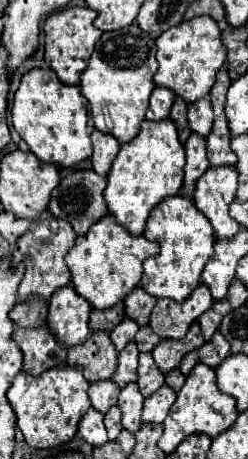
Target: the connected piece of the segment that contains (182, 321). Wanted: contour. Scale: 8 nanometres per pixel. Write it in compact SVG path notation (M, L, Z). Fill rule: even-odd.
M199 285L181 305L173 303L169 299L159 299L155 309L151 311L149 327L161 339L183 339L185 333L189 331L189 327L211 305L213 305L213 299L205 285Z

